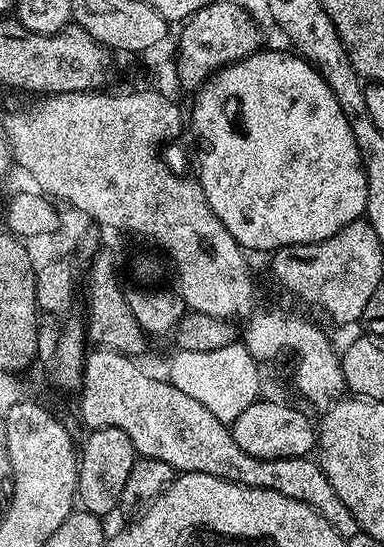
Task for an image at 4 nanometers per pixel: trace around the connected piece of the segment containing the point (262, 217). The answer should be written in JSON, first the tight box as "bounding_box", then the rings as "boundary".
{"bounding_box":[194,49,366,254],"boundary":[[[274,49],[268,50],[267,53],[251,53],[242,61],[218,70],[197,90],[196,96],[198,98],[194,101],[194,133],[202,140],[202,146],[198,149],[196,180],[202,186],[208,199],[208,207],[212,207],[216,219],[220,219],[220,223],[224,223],[224,227],[232,231],[232,239],[236,239],[236,243],[242,246],[243,250],[259,249],[260,252],[269,254],[275,249],[283,249],[289,245],[307,245],[323,241],[365,214],[366,172],[362,169],[356,139],[352,139],[352,127],[348,127],[348,119],[344,119],[344,111],[340,111],[340,103],[336,103],[336,95],[332,95],[328,83],[324,83],[318,70],[305,57],[290,51],[277,53]]]}

